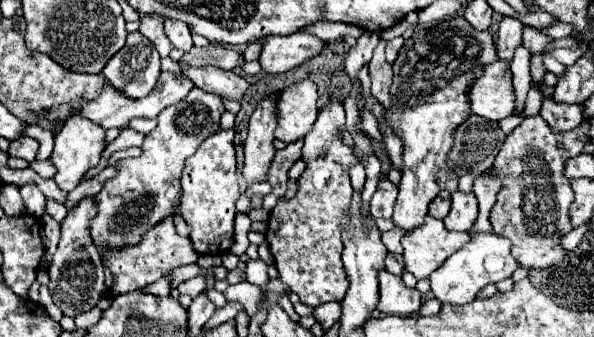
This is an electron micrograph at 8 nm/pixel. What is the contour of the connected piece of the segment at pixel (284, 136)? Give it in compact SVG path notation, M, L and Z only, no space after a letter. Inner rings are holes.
M299 81L283 89L277 103L279 123L275 137L283 143L303 139L317 121L317 87L313 81Z

